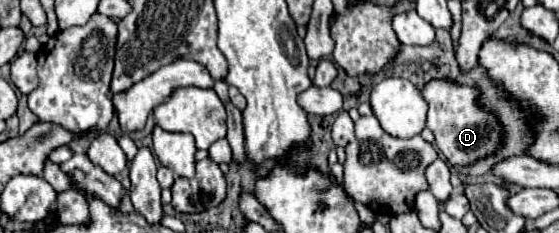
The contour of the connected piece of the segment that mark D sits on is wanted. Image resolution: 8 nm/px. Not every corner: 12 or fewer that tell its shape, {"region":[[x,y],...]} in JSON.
{"region":[[435,78],[427,128],[451,166],[495,156],[499,116],[477,86]]}

